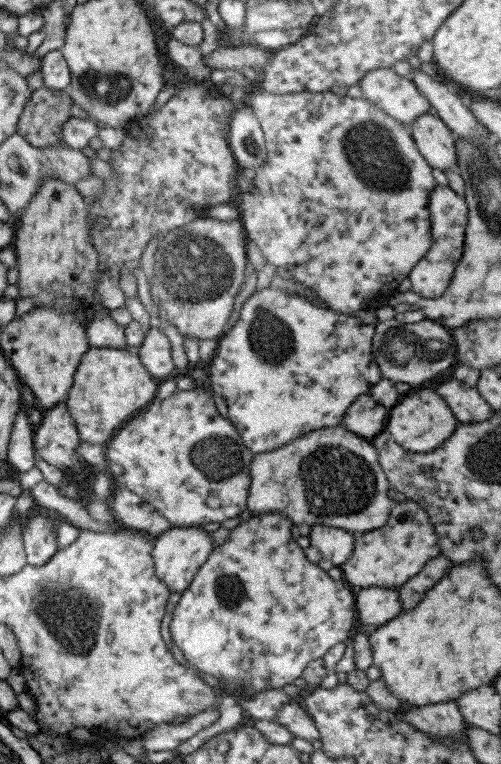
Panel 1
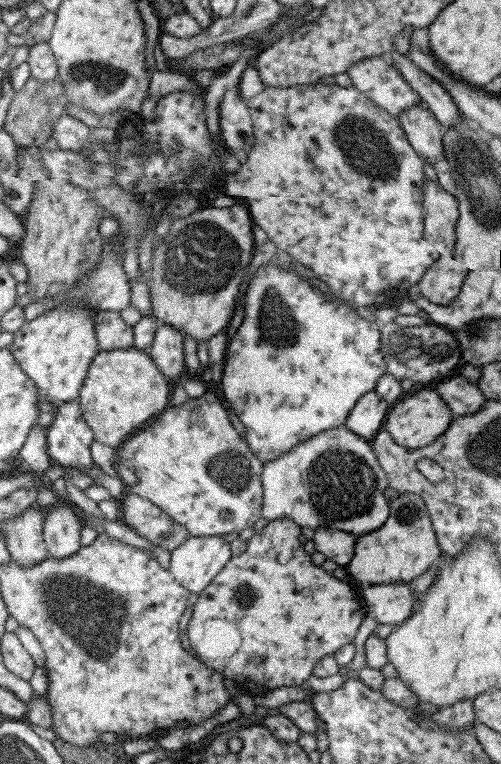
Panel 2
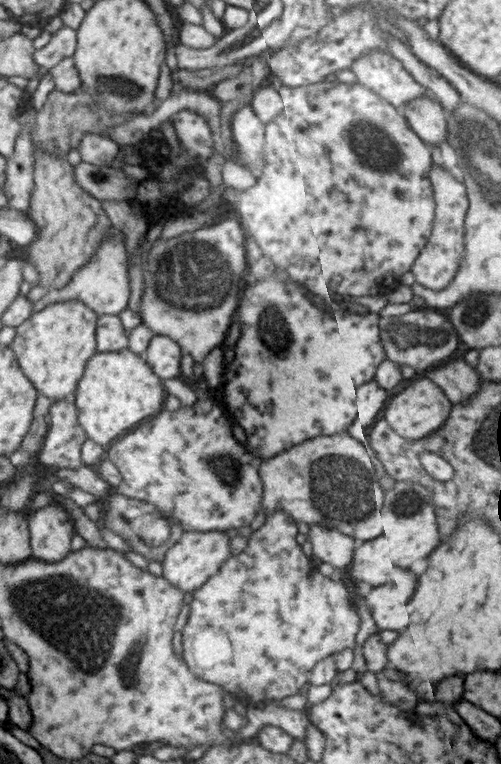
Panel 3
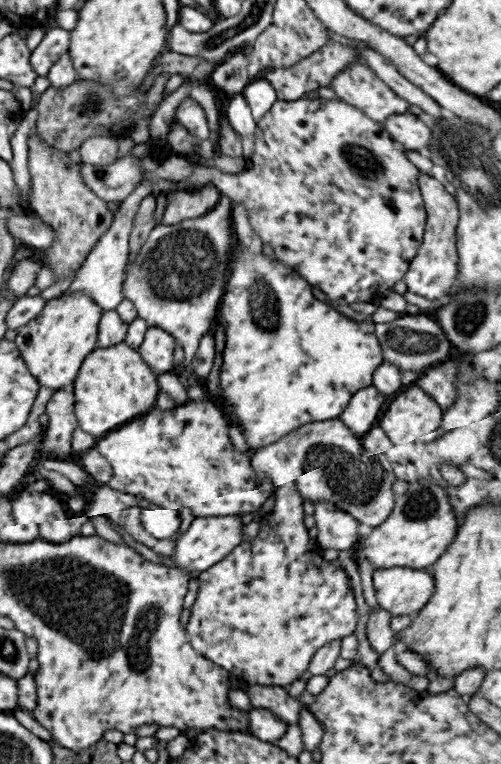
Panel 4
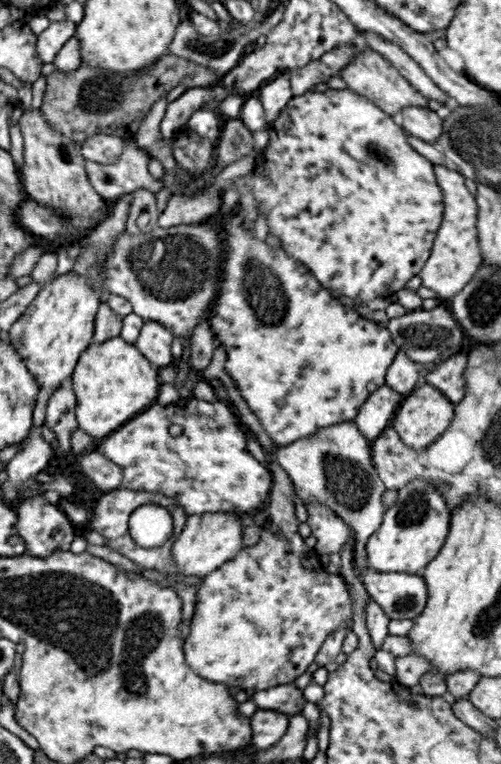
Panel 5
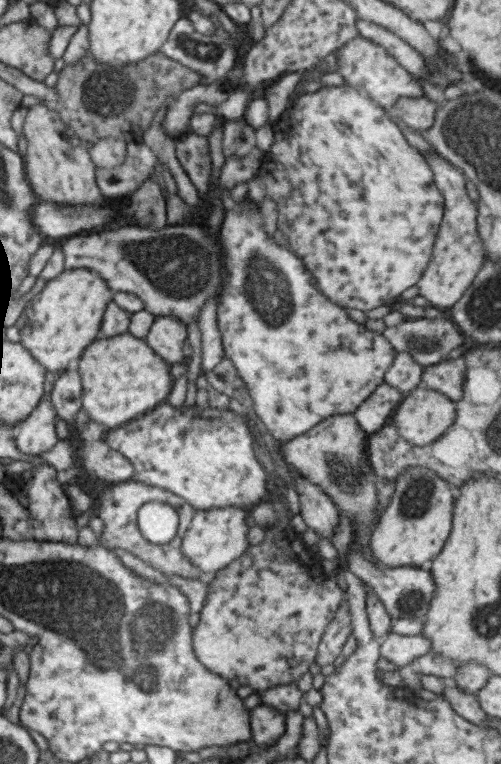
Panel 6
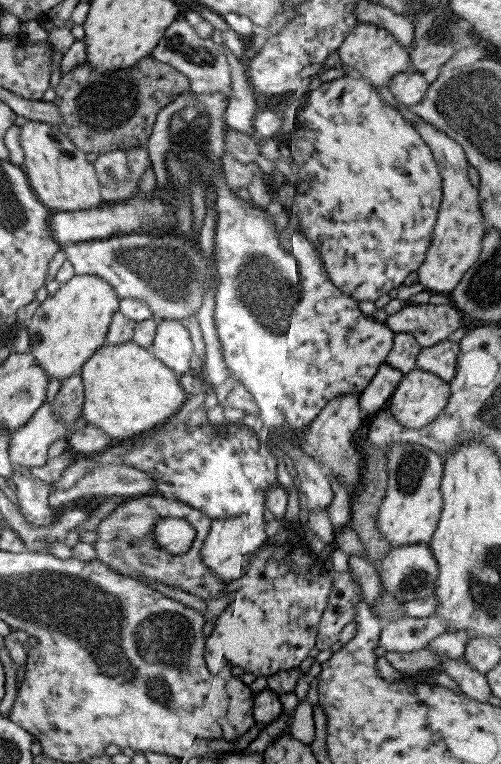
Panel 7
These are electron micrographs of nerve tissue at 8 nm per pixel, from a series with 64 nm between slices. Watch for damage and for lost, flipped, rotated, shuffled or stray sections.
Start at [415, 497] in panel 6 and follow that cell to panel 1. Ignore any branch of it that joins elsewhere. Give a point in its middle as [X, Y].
[393, 555]

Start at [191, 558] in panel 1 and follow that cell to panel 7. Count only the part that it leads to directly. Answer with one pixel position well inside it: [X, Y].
[232, 549]

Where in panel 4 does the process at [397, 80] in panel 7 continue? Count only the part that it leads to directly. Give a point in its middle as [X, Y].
[408, 130]

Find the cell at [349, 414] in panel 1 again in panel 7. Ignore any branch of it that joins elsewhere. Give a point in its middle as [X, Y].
[371, 399]

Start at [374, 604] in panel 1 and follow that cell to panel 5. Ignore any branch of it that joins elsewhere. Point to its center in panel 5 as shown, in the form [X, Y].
[400, 596]

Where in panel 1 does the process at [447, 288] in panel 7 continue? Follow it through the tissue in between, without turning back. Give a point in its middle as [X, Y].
[430, 277]

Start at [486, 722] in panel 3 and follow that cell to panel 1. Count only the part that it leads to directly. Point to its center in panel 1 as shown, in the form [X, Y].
[487, 747]

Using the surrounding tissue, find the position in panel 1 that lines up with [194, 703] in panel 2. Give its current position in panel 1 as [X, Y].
[182, 706]

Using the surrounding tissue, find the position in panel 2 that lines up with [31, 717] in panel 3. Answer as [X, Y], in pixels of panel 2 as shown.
[49, 709]

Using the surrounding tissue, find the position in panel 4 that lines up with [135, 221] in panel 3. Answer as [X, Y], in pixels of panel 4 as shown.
[133, 213]

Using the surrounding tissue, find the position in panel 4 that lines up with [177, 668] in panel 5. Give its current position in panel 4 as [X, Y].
[184, 647]

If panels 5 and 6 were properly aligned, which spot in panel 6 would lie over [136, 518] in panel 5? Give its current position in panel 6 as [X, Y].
[141, 513]

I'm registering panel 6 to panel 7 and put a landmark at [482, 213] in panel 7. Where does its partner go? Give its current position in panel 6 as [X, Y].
[484, 231]

